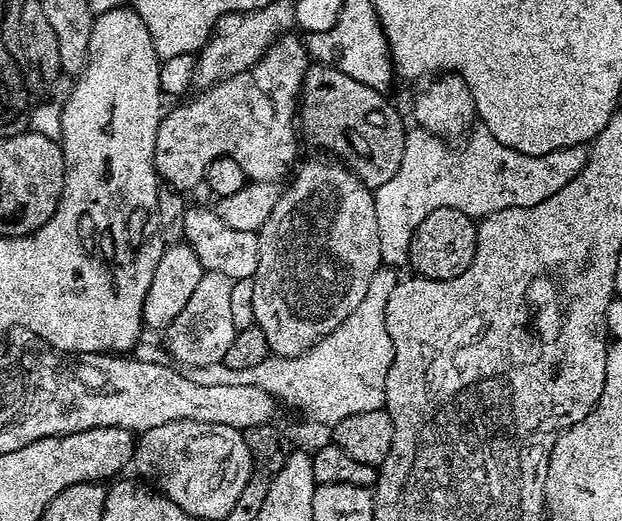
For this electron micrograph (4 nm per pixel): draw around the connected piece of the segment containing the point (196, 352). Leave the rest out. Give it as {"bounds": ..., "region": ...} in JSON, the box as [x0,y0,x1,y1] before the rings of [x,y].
{"bounds":[166,271,238,368],"region":[[[205,271],[201,282],[190,297],[190,302],[186,303],[182,312],[166,329],[166,352],[169,357],[173,356],[177,360],[177,365],[201,368],[223,361],[226,350],[230,350],[230,342],[234,342],[238,331],[230,315],[232,281],[221,272]]]}

